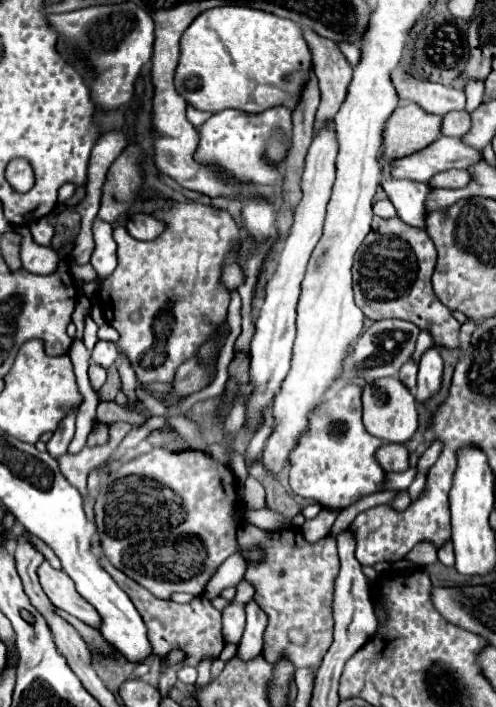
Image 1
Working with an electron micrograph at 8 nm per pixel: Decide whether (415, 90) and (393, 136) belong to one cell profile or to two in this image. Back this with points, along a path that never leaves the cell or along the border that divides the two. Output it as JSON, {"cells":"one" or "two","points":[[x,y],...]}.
{"cells":"two","points":[[402,103],[416,103],[416,105],[419,105],[424,111],[442,117]]}

